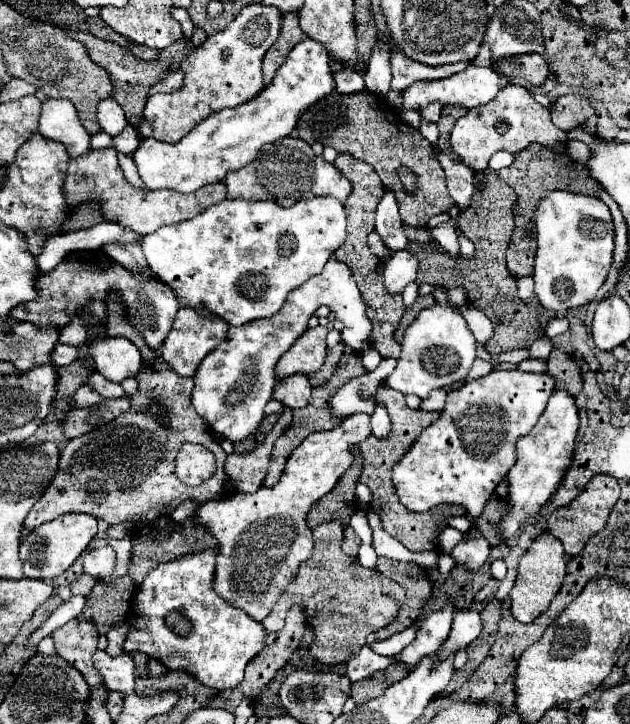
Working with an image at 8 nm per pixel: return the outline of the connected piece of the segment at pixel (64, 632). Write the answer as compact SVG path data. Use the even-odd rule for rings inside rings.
M70 620L62 628L54 630L52 638L58 656L62 656L68 664L84 674L90 690L98 688L102 676L92 666L92 654L98 650L98 632L92 620Z

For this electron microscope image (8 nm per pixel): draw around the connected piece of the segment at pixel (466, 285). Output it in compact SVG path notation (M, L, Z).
M486 170L476 174L476 182L484 180L484 190L474 192L472 206L460 214L460 230L474 242L476 250L472 258L450 256L438 242L426 244L426 246L414 246L410 244L408 250L412 250L418 260L418 284L436 284L450 288L450 282L458 282L468 294L468 302L492 320L494 334L486 342L486 350L490 354L510 352L522 346L530 346L526 342L534 342L544 336L544 326L550 318L556 316L556 312L542 308L540 300L532 296L530 300L520 300L516 294L516 278L506 268L506 248L510 244L510 236L514 230L514 214L512 206L516 202L516 194L512 188L508 188L506 182L502 182L496 172Z

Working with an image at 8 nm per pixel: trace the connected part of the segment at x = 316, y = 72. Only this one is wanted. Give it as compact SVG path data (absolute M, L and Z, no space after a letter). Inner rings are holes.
M306 38L292 48L286 62L278 68L274 82L252 98L248 106L238 106L208 116L176 144L164 144L154 138L142 140L132 156L136 160L140 180L144 180L150 190L172 188L182 194L196 192L198 188L218 180L222 182L226 172L250 164L264 144L292 136L300 114L332 90L334 78L326 48L316 40Z

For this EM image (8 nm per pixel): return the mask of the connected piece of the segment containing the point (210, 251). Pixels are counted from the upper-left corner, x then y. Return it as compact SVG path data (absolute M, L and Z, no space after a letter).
M332 196L300 200L290 208L282 208L272 202L224 200L206 208L206 212L192 220L164 226L154 234L144 236L142 250L152 272L172 288L180 306L192 310L208 308L230 326L242 326L258 318L274 316L286 302L290 290L322 272L328 258L344 244L344 238L346 212L340 200Z

